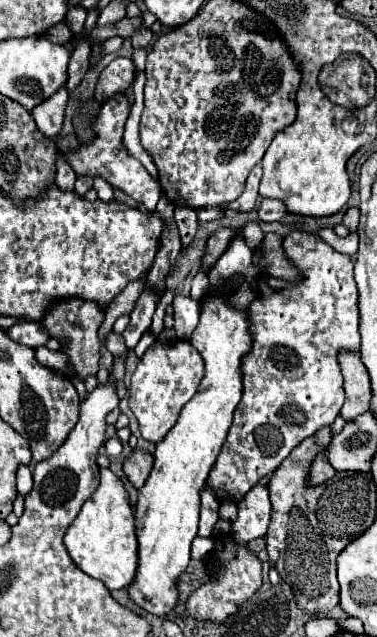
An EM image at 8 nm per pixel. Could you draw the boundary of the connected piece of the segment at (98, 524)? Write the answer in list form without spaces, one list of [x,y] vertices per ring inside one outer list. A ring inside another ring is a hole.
[[[99,469],[101,485],[97,491],[83,503],[79,515],[67,529],[63,543],[71,561],[87,575],[103,581],[103,585],[113,589],[123,589],[131,583],[137,567],[137,539],[135,539],[135,517],[129,505],[127,491],[123,483],[107,469]]]

